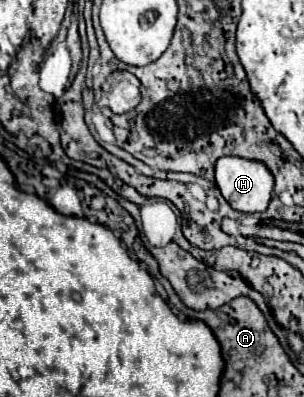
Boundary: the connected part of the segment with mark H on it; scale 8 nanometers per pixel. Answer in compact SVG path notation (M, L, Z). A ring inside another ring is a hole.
M220 157L216 163L216 185L232 209L256 213L268 209L274 175L260 161Z

